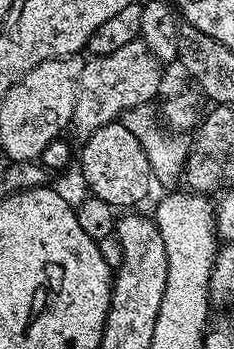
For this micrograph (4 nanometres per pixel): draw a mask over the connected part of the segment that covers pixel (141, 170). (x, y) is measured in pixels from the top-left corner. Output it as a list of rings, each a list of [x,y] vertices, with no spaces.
[[[115,123],[100,127],[91,137],[85,138],[81,144],[82,177],[86,180],[87,187],[91,189],[89,192],[95,198],[103,200],[106,204],[110,204],[113,207],[120,207],[120,205],[130,205],[126,207],[141,206],[138,204],[149,195],[150,185],[152,186],[152,174],[148,155],[145,154],[144,147],[141,146],[141,140],[136,139],[128,127],[124,127],[121,123]]]

